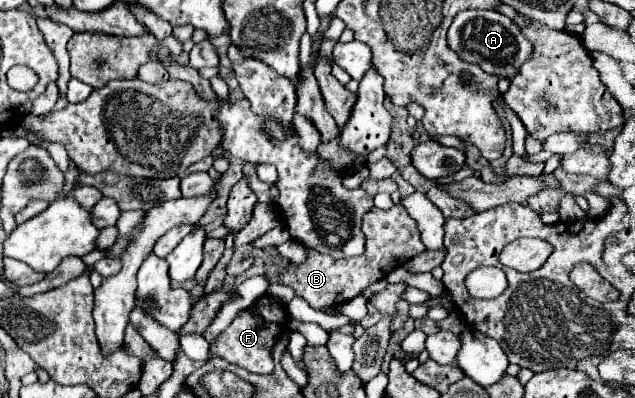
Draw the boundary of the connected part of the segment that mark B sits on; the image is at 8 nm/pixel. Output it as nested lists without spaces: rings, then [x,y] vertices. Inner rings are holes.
[[[396,204],[390,210],[372,208],[368,214],[364,214],[361,230],[366,238],[366,252],[362,256],[336,260],[328,254],[320,254],[318,250],[306,248],[306,260],[298,266],[288,262],[284,268],[280,268],[278,282],[290,286],[296,292],[296,296],[304,298],[314,310],[326,310],[332,306],[340,306],[356,296],[362,296],[370,282],[378,282],[400,264],[424,252],[424,244],[420,240],[416,222],[408,216],[402,204]]]

